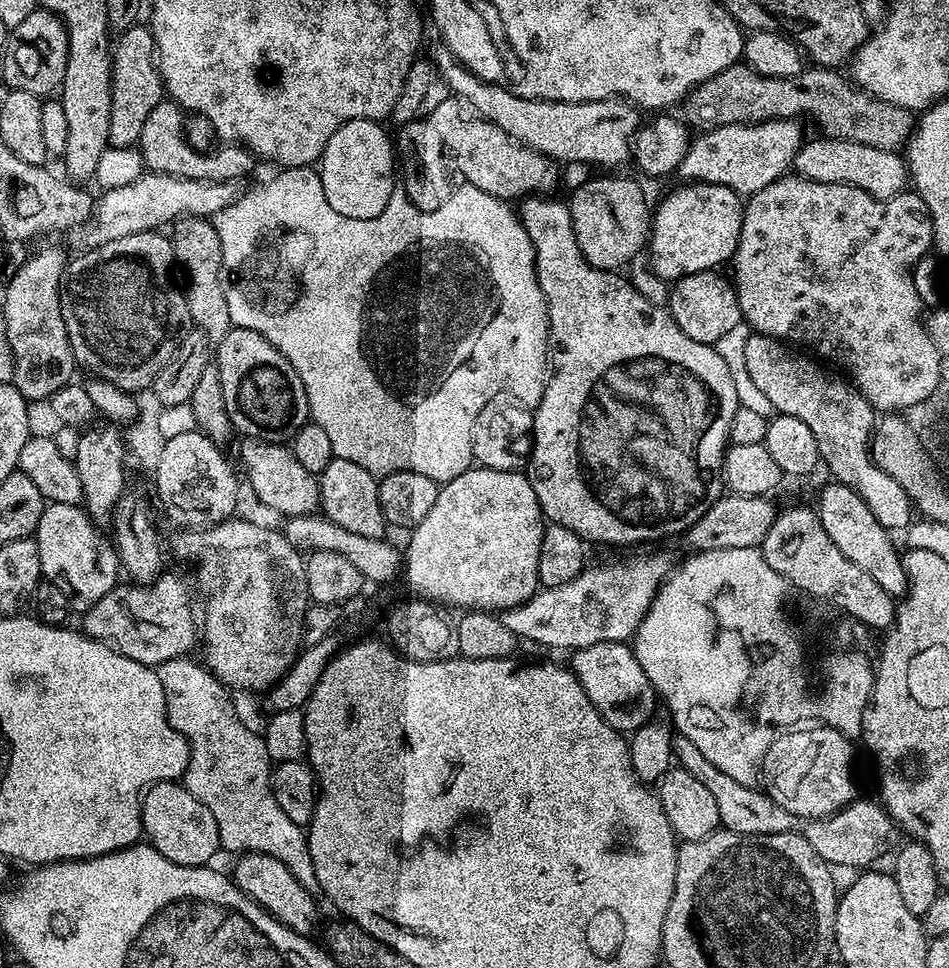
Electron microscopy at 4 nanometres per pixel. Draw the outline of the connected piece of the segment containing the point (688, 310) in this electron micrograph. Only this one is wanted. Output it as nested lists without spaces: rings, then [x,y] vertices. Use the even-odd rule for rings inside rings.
[[[719,271],[699,272],[684,276],[671,285],[672,293],[668,296],[666,307],[668,312],[678,322],[682,331],[694,338],[694,342],[716,345],[722,334],[734,330],[734,326],[742,323],[740,303],[733,281],[719,276]]]

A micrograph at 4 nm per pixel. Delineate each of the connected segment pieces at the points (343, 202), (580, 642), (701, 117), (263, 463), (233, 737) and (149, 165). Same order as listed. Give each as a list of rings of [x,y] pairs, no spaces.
[[[354,119],[344,123],[330,136],[318,162],[318,171],[326,200],[346,218],[368,221],[382,214],[396,191],[394,150],[379,121]]]
[[[632,556],[597,568],[588,566],[562,586],[541,587],[526,602],[503,609],[499,617],[521,641],[533,640],[548,648],[575,650],[594,646],[594,642],[624,642],[635,633],[669,575],[664,556]]]
[[[737,62],[693,88],[682,101],[682,116],[696,130],[809,116],[827,139],[849,140],[887,152],[903,149],[914,130],[913,113],[902,106],[882,102],[855,87],[847,75],[840,74],[834,68],[808,66],[790,78],[770,78],[753,71],[747,63]]]
[[[241,439],[240,460],[248,475],[252,492],[272,512],[281,518],[315,513],[320,506],[320,481],[298,458],[294,458],[291,447],[271,444],[268,440]]]
[[[192,658],[167,660],[165,664],[159,665],[158,671],[162,690],[166,694],[170,726],[180,731],[188,740],[190,758],[182,783],[190,790],[190,794],[194,794],[194,798],[198,798],[198,802],[210,806],[210,814],[214,814],[214,822],[218,822],[221,849],[225,853],[261,852],[278,858],[278,862],[282,862],[282,866],[286,866],[286,870],[290,870],[290,874],[294,874],[294,878],[298,878],[302,886],[309,890],[318,889],[318,878],[314,874],[314,862],[310,858],[305,829],[299,824],[290,822],[290,818],[282,814],[282,806],[278,806],[272,793],[270,761],[264,741],[240,721],[235,706],[228,701],[229,689],[225,688],[224,683],[208,671],[203,663],[195,664]]]
[[[165,98],[158,102],[158,106],[154,106],[154,110],[150,110],[150,114],[146,118],[146,126],[142,126],[142,134],[138,141],[138,151],[144,160],[144,167],[148,172],[161,172],[164,176],[177,176],[178,178],[198,178],[199,180],[230,180],[239,181],[239,176],[244,176],[251,170],[255,164],[258,164],[257,157],[253,156],[247,148],[235,143],[228,142],[224,148],[216,148],[213,152],[199,152],[198,149],[192,148],[190,141],[184,137],[184,116],[179,104],[171,98]]]

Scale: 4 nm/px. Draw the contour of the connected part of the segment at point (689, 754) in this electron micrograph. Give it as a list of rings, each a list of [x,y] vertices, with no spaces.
[[[680,733],[673,735],[672,748],[679,767],[686,769],[694,778],[697,778],[698,782],[701,782],[702,786],[705,786],[706,790],[713,795],[714,802],[717,803],[720,825],[725,831],[740,833],[743,836],[765,836],[770,833],[784,832],[796,832],[804,837],[807,836],[808,830],[813,826],[814,819],[790,814],[766,792],[742,786],[734,778],[727,777],[712,762],[708,762],[702,752],[698,750],[698,746],[694,742],[690,742],[684,735]]]

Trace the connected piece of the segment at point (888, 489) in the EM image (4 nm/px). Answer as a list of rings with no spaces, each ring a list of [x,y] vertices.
[[[759,334],[749,335],[744,347],[746,370],[754,386],[758,386],[758,390],[770,398],[773,409],[779,415],[793,416],[798,418],[798,422],[806,422],[810,434],[814,434],[814,442],[818,444],[823,467],[828,467],[836,475],[833,477],[837,481],[854,489],[877,518],[889,522],[895,518],[899,508],[909,507],[910,501],[900,489],[900,483],[890,478],[890,474],[886,474],[870,459],[870,437],[876,420],[872,404],[843,379],[840,381],[827,376],[815,364],[815,359],[799,354],[804,355],[787,343],[775,340],[773,336]]]

